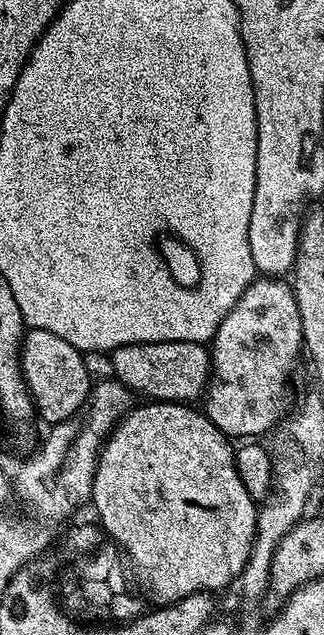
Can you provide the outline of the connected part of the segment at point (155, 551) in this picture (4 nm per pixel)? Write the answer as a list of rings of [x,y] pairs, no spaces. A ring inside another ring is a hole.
[[[141,402],[130,408],[129,413],[117,423],[109,434],[101,448],[101,455],[97,457],[97,469],[93,479],[93,494],[91,497],[91,508],[97,511],[96,519],[103,529],[104,535],[109,536],[118,544],[116,547],[129,555],[141,584],[157,599],[158,605],[164,606],[173,604],[177,600],[187,598],[196,592],[207,592],[217,594],[220,588],[225,588],[229,583],[236,581],[241,575],[243,566],[251,552],[253,539],[257,533],[257,514],[259,511],[258,501],[247,494],[247,486],[239,479],[239,472],[235,466],[235,448],[230,437],[224,436],[218,428],[210,422],[204,411],[193,409],[186,403],[162,403],[162,402]]]

